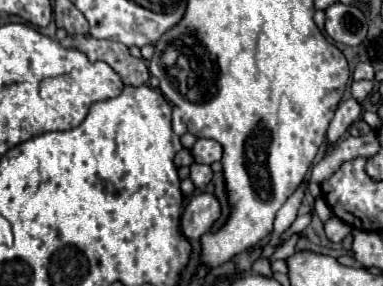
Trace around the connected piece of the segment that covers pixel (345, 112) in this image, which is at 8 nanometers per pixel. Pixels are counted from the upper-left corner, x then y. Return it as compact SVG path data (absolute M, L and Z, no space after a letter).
M347 99L343 101L337 111L335 111L335 117L331 119L329 123L329 129L327 129L327 143L333 145L339 141L339 137L349 129L349 125L361 115L361 105L355 101L355 99Z

